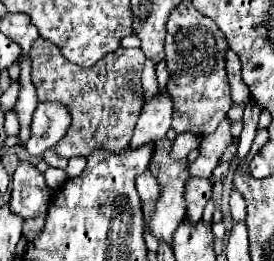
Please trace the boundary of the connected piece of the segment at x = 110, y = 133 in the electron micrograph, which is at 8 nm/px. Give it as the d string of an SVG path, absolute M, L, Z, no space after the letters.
M37 39L31 47L31 81L37 89L39 101L61 101L69 107L73 115L71 129L55 145L55 153L63 157L91 155L97 147L107 147L111 151L121 151L129 145L135 123L143 109L143 89L141 89L141 69L145 63L145 53L141 49L123 49L105 55L99 63L91 67L81 67L63 57L57 45L47 39Z

